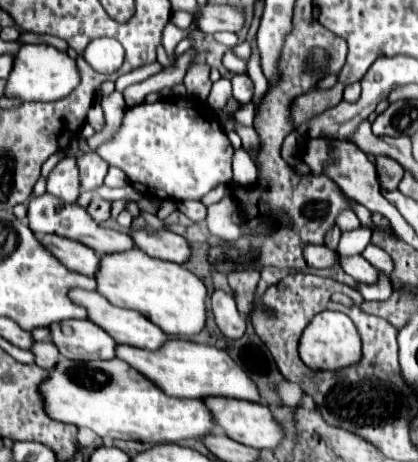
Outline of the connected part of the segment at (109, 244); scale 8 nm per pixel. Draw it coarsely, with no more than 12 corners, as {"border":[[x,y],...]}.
{"border":[[32,196],[28,228],[114,254],[134,248],[128,234],[98,226],[80,204]]}

